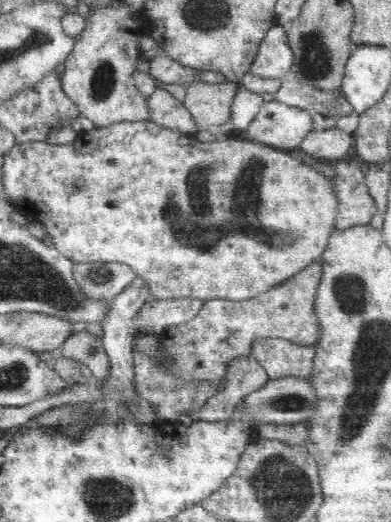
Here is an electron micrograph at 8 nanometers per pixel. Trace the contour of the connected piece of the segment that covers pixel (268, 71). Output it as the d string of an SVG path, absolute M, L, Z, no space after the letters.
M275 23L262 39L249 73L262 78L289 78L293 65L293 50L287 39L288 25Z

